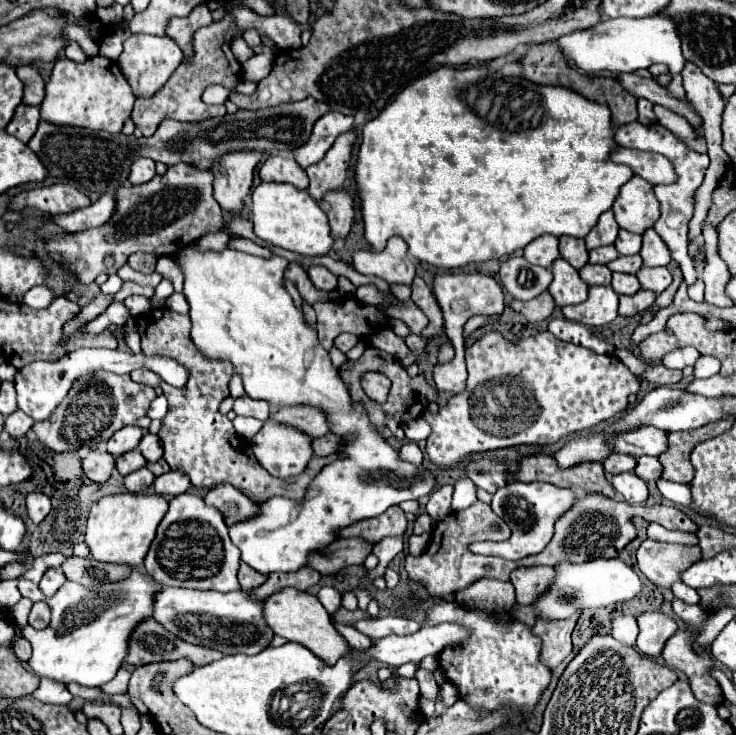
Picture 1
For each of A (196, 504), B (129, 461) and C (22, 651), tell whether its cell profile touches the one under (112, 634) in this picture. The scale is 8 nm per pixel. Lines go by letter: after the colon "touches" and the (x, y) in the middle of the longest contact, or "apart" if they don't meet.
A: touches (153, 577)
B: apart
C: touches (31, 647)

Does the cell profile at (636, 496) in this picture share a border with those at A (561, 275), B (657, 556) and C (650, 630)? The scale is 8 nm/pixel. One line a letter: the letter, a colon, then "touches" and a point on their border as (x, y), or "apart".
A: apart
B: apart
C: apart

